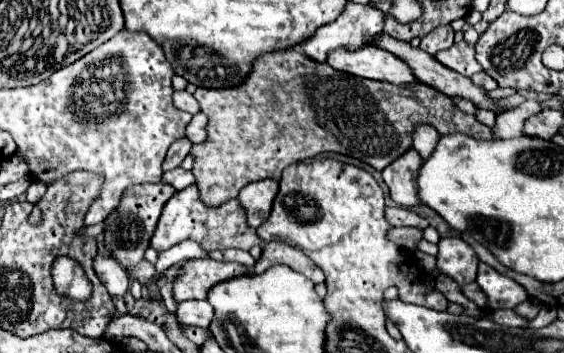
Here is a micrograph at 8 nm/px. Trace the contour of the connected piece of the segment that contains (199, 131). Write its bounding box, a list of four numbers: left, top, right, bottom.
[186,113,206,143]

